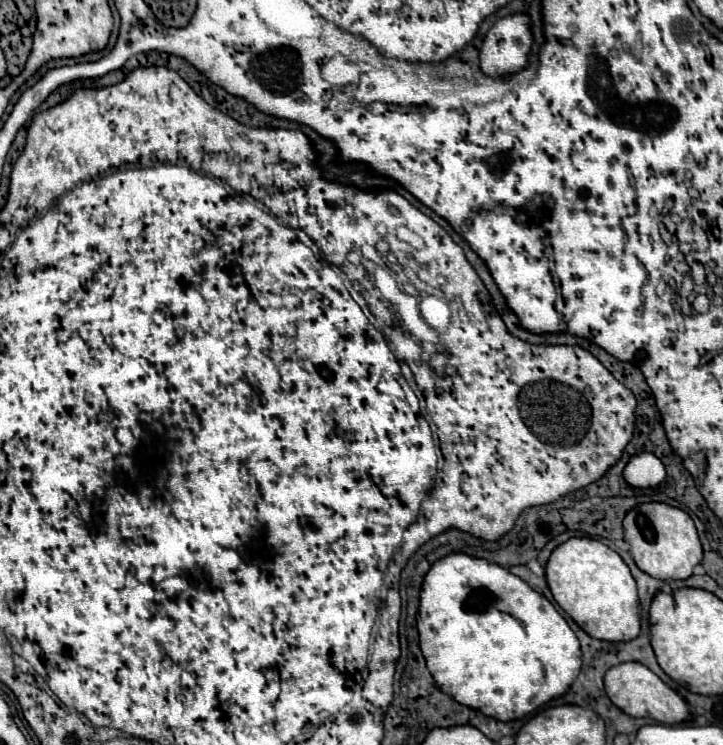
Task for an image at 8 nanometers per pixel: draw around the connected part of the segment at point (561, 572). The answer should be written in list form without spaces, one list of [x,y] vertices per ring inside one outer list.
[[[569,538],[557,546],[545,566],[545,578],[555,602],[593,638],[625,642],[639,636],[641,608],[637,586],[623,558],[595,538]]]

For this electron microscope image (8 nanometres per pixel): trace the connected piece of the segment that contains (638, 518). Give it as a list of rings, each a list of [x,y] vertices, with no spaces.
[[[661,502],[639,504],[627,512],[623,528],[625,542],[631,546],[629,552],[635,564],[649,576],[657,576],[661,580],[685,580],[693,574],[693,568],[703,558],[703,548],[695,524],[691,516],[685,514],[681,508]]]

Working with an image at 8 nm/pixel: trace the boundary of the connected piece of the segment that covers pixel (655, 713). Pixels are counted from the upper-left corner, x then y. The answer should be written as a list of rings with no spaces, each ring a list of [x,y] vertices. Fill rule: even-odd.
[[[623,662],[609,668],[605,674],[605,692],[617,708],[635,718],[651,718],[661,724],[679,724],[689,716],[685,700],[639,662]]]

